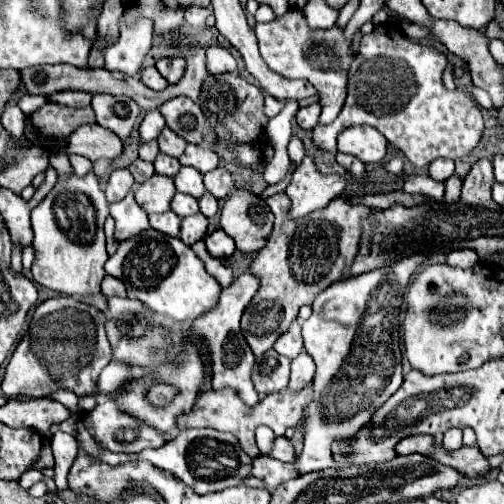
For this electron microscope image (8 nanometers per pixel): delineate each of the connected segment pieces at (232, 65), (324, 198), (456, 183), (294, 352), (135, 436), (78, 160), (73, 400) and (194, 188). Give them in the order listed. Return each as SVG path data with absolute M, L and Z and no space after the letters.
M212 46L206 50L206 70L208 74L224 74L224 72L236 72L236 60L226 48Z
M306 155L300 168L294 170L290 184L286 186L286 194L292 202L288 216L300 218L310 214L316 208L328 206L330 200L338 198L346 186L346 180L338 174L320 174L316 170L314 160Z
M452 176L446 180L446 194L442 198L442 204L456 204L460 200L460 188L462 188L462 178Z
M292 322L290 324L290 328L276 340L274 350L278 354L286 356L286 358L296 358L304 350L302 334L300 334L300 322Z
M114 400L100 402L90 412L90 420L98 440L110 452L138 454L146 448L160 448L168 442L164 432L122 412Z
M76 154L70 156L70 164L72 164L74 172L78 172L78 176L84 176L86 172L92 170L92 162L88 158L82 158L82 156L76 156Z
M58 390L58 392L54 392L52 394L60 404L64 404L64 406L68 406L68 410L70 410L70 414L76 414L78 412L78 396L74 396L72 392L66 392L66 390Z
M182 166L178 176L174 176L174 186L178 192L182 194L190 194L194 198L200 198L206 188L202 184L202 174L196 170L196 168L190 168L190 166Z

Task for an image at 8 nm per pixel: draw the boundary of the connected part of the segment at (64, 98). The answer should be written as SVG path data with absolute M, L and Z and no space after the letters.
M62 90L62 92L56 92L56 94L48 96L48 100L56 102L56 104L62 104L62 106L70 106L70 108L84 108L84 106L90 104L92 94L76 92L76 90Z

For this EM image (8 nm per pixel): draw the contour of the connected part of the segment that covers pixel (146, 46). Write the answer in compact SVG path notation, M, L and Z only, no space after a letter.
M120 18L120 38L116 44L104 50L104 68L118 70L124 74L138 74L144 56L150 52L152 44L152 22L138 20L136 24L126 24Z

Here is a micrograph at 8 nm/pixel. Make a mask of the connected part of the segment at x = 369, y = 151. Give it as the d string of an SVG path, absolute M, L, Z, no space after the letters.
M350 126L338 136L338 152L352 154L364 164L382 162L386 156L386 138L370 126Z

